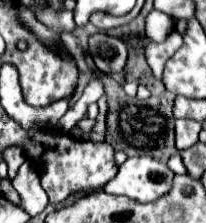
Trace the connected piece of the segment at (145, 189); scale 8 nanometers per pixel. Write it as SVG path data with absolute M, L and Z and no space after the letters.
M127 158L117 174L103 186L109 194L121 194L139 202L151 202L169 192L173 172L153 158Z

